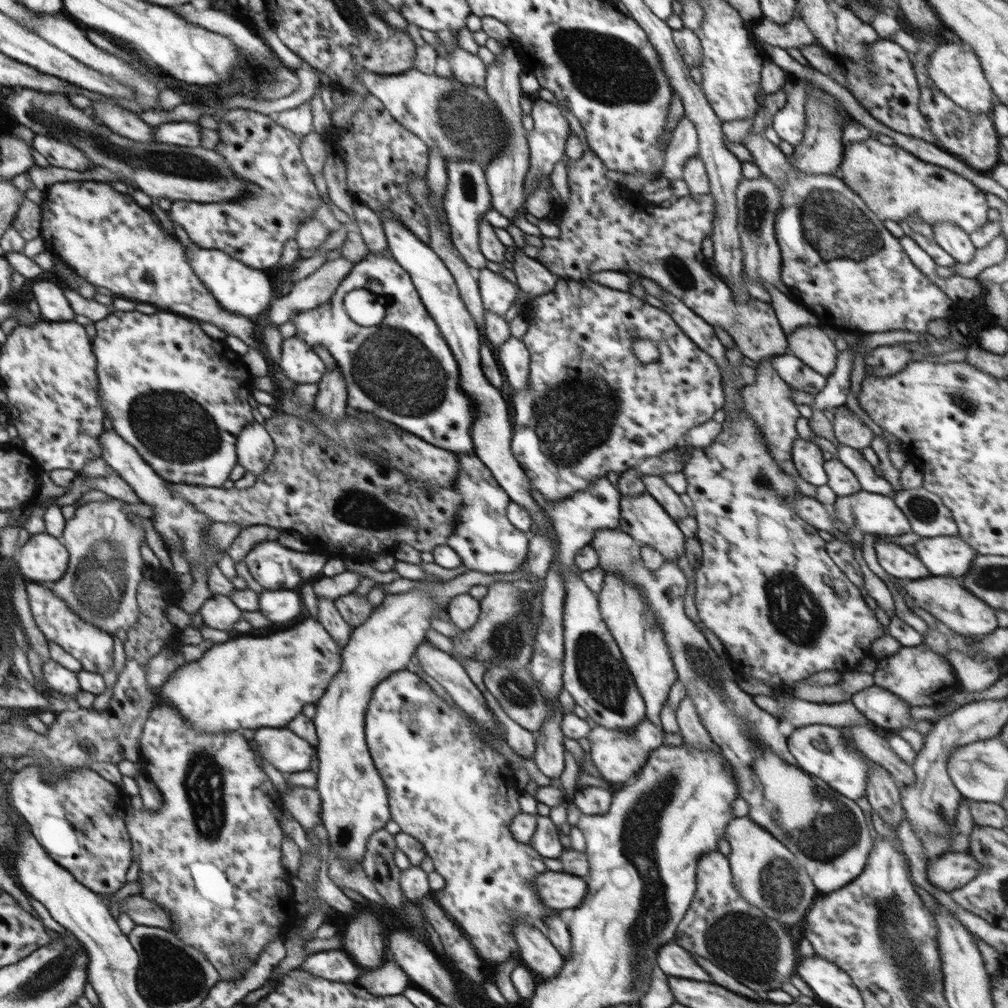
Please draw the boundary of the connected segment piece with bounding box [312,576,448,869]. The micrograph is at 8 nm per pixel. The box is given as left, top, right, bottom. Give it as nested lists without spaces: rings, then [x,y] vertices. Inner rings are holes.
[[[435,576],[430,581],[414,581],[416,587],[400,594],[388,594],[384,602],[376,607],[370,617],[360,626],[353,627],[349,641],[341,650],[341,667],[336,676],[331,679],[328,689],[316,701],[317,711],[312,719],[319,738],[316,747],[319,756],[319,771],[317,772],[316,791],[322,801],[322,824],[329,834],[330,848],[337,850],[339,857],[349,860],[349,869],[354,863],[362,862],[371,834],[384,829],[391,820],[387,790],[365,741],[365,714],[372,698],[374,688],[389,678],[390,674],[406,669],[406,664],[412,660],[417,648],[426,639],[424,634],[430,627],[430,619],[437,618],[438,610],[447,612],[447,606],[442,607],[436,599],[430,597],[432,586],[444,584]]]

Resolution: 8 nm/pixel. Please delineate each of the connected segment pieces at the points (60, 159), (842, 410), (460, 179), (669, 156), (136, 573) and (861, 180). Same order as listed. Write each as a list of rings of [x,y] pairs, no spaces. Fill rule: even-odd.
[[[35,135],[31,146],[48,160],[49,166],[80,172],[94,168],[93,162],[81,150],[70,146],[70,142],[50,139],[46,135]]]
[[[846,405],[840,406],[834,414],[832,423],[834,434],[841,444],[861,451],[871,445],[875,436],[874,432],[858,419],[857,415],[850,411]]]
[[[450,160],[447,163],[447,173],[446,195],[442,197],[442,206],[444,206],[444,214],[446,214],[449,224],[451,242],[457,254],[468,266],[482,270],[486,268],[487,258],[482,254],[479,247],[479,228],[486,212],[492,209],[485,167],[476,160]]]
[[[684,115],[673,131],[670,144],[665,149],[665,165],[661,174],[669,181],[680,179],[686,161],[697,154],[699,154],[699,141],[696,127]]]
[[[112,497],[107,502],[90,501],[81,505],[75,510],[73,517],[65,521],[60,543],[69,553],[69,564],[63,578],[52,584],[50,591],[58,600],[64,600],[68,604],[66,608],[70,608],[72,614],[78,614],[84,622],[96,625],[111,635],[118,630],[128,632],[138,622],[140,610],[137,589],[142,584],[146,568],[140,553],[142,541],[145,539],[142,520],[150,518],[152,513],[152,507],[147,504],[130,504]],[[128,514],[140,516],[140,520],[132,522],[132,519],[128,519]],[[80,575],[86,576],[82,580],[86,584],[84,594],[84,590],[80,588],[85,584],[80,586],[78,583]],[[74,576],[76,581],[72,582]]]
[[[868,138],[844,147],[838,176],[860,196],[860,199],[883,222],[899,222],[918,216],[928,224],[948,221],[970,234],[988,223],[986,193],[962,175],[924,162],[905,148],[886,146]]]

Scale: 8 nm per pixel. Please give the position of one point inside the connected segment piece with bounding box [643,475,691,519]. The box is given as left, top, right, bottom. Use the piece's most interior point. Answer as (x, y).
(655, 486)

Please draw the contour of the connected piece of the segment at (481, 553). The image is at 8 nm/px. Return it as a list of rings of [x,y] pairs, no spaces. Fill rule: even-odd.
[[[456,453],[459,473],[453,489],[462,495],[462,506],[457,512],[454,534],[448,538],[462,564],[470,571],[482,574],[512,573],[528,558],[530,534],[518,530],[507,517],[510,497],[493,477],[491,470],[476,454]]]

